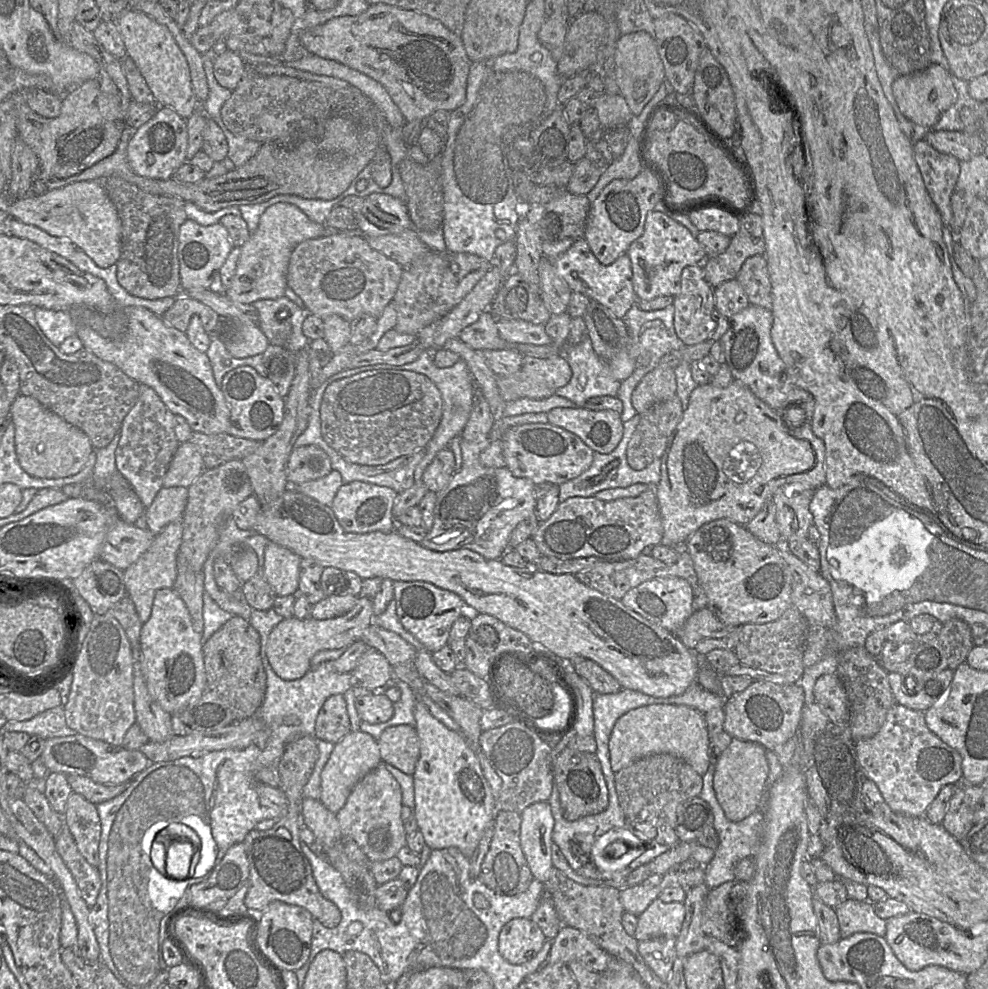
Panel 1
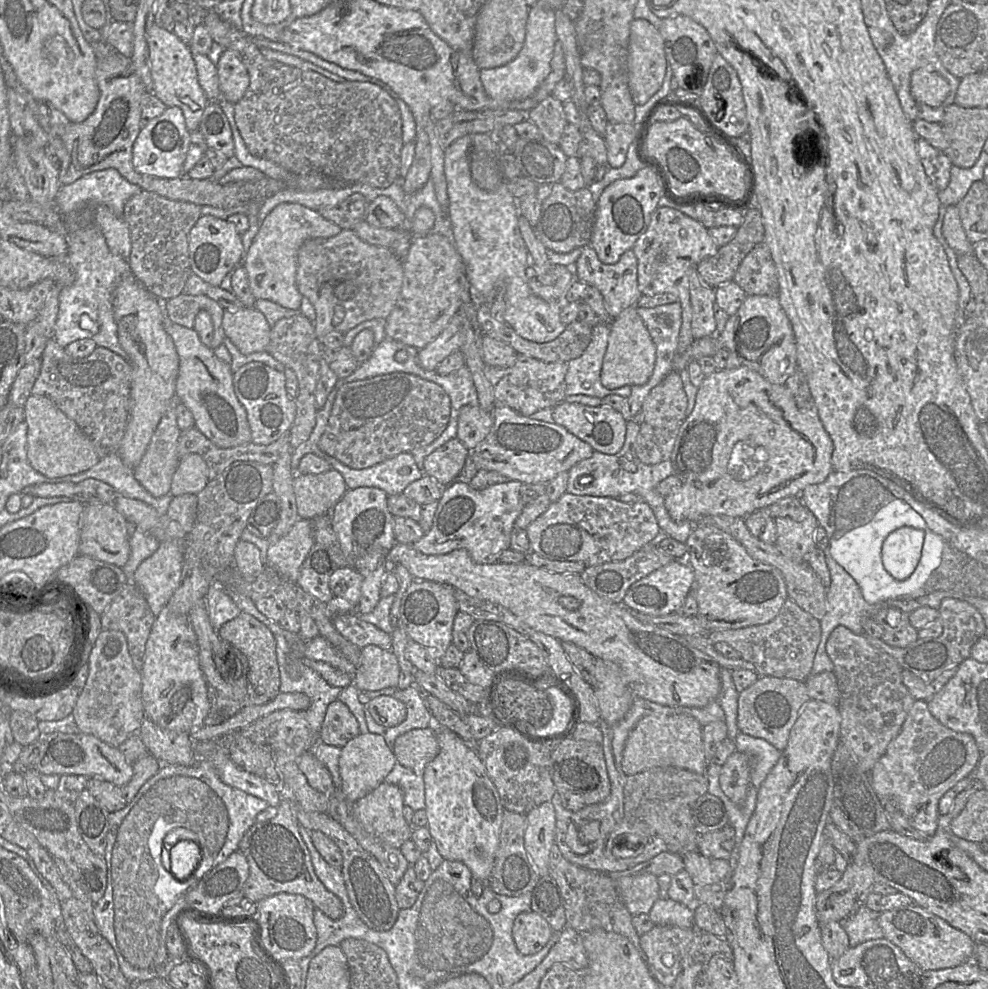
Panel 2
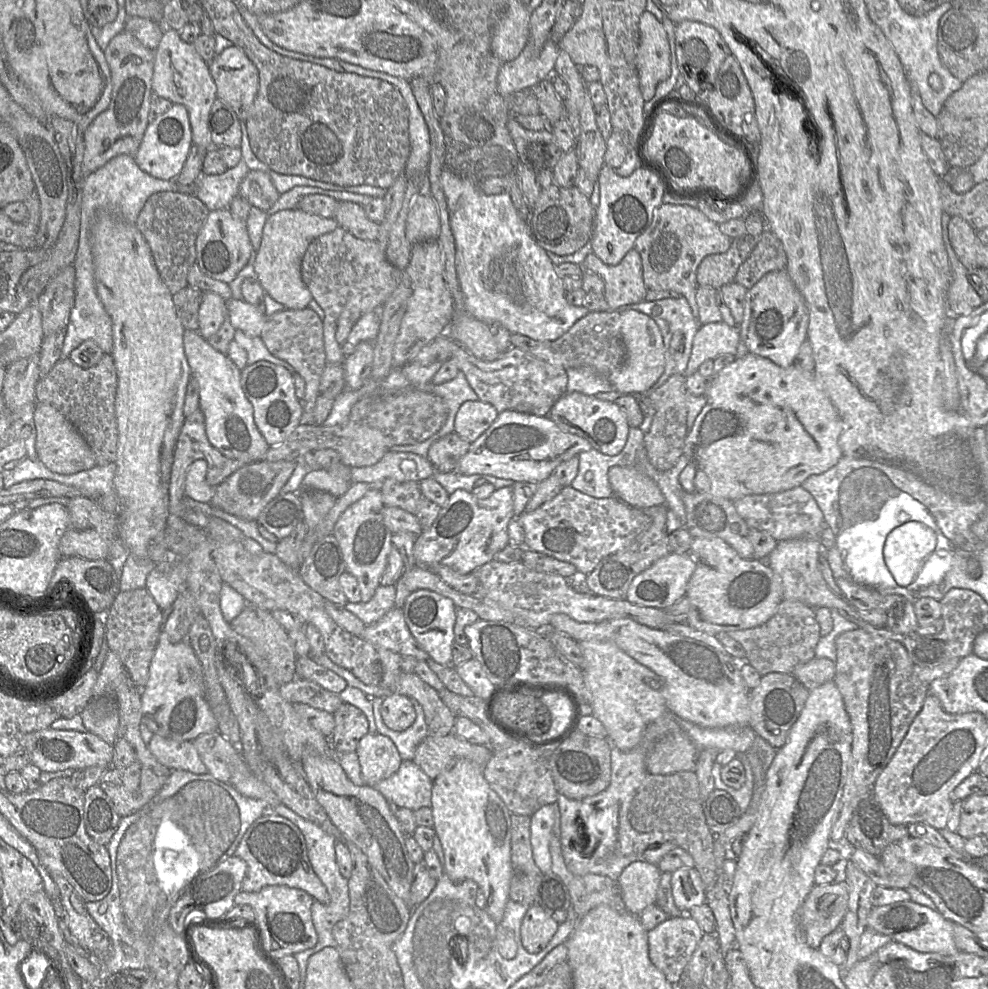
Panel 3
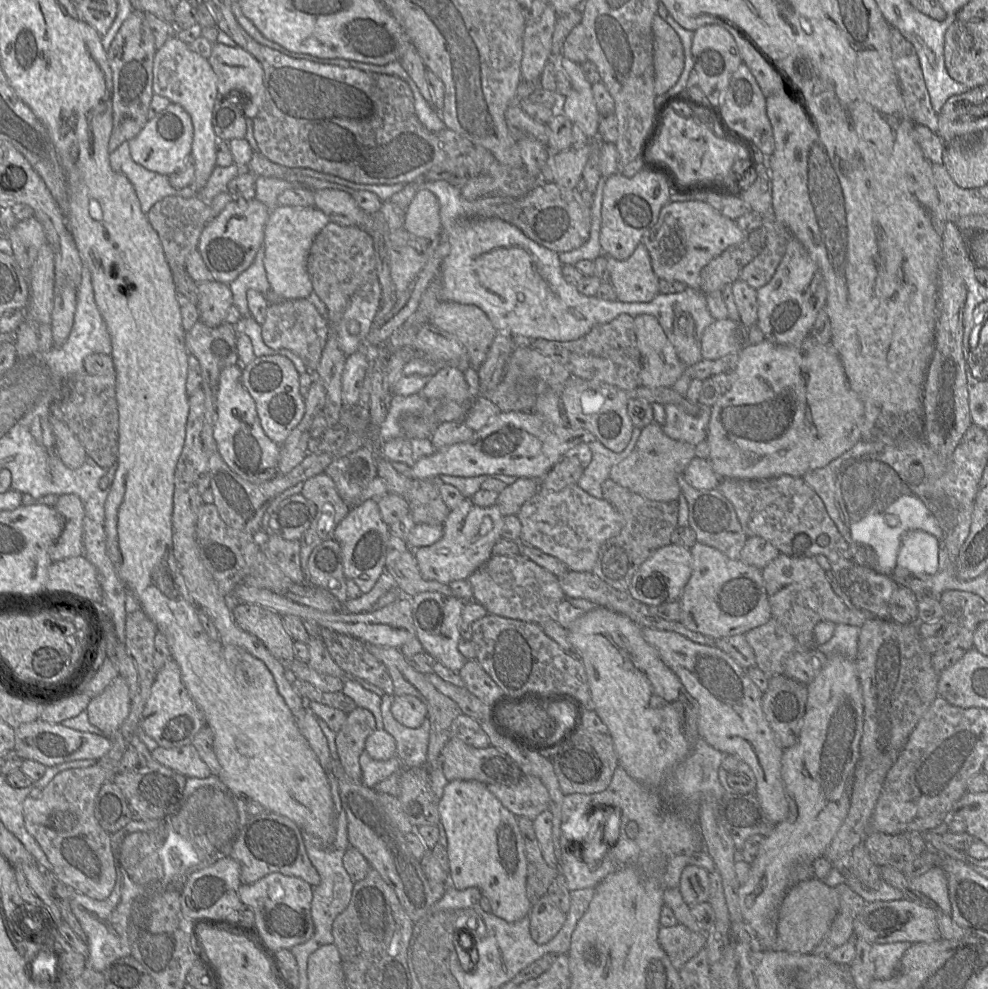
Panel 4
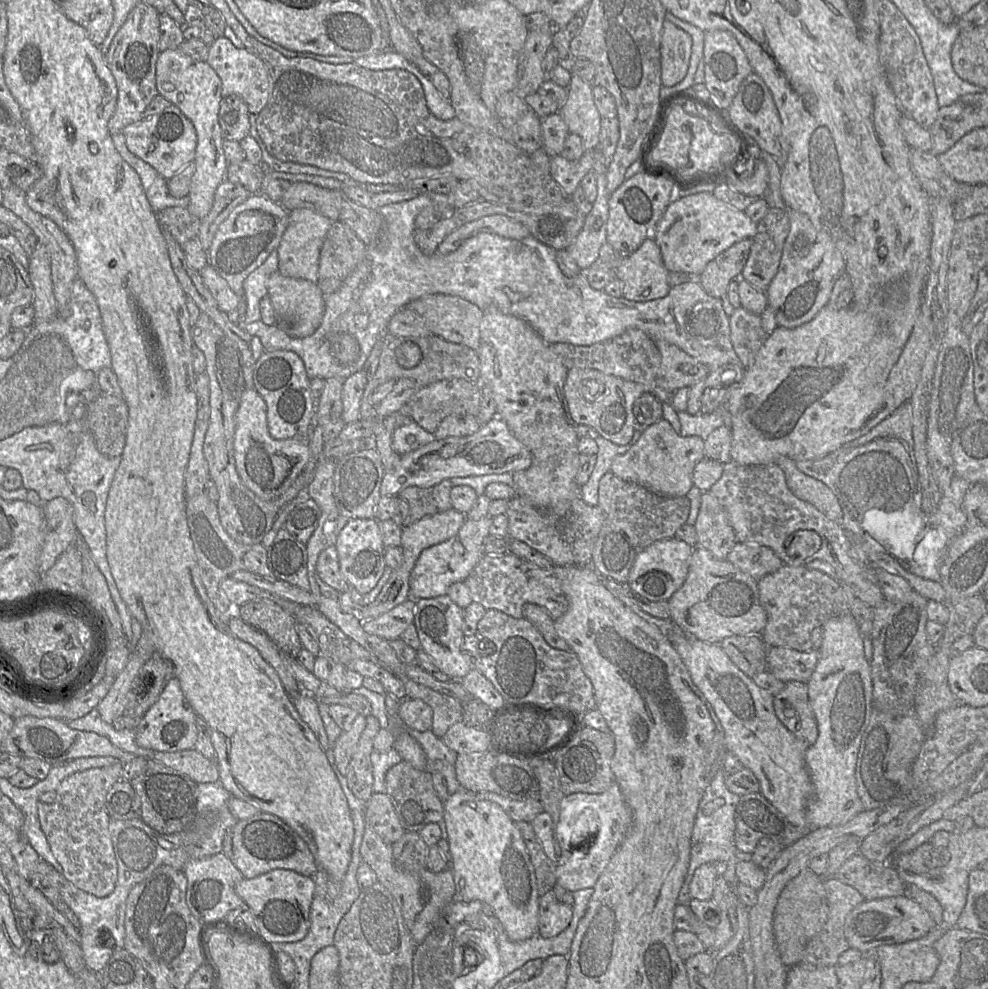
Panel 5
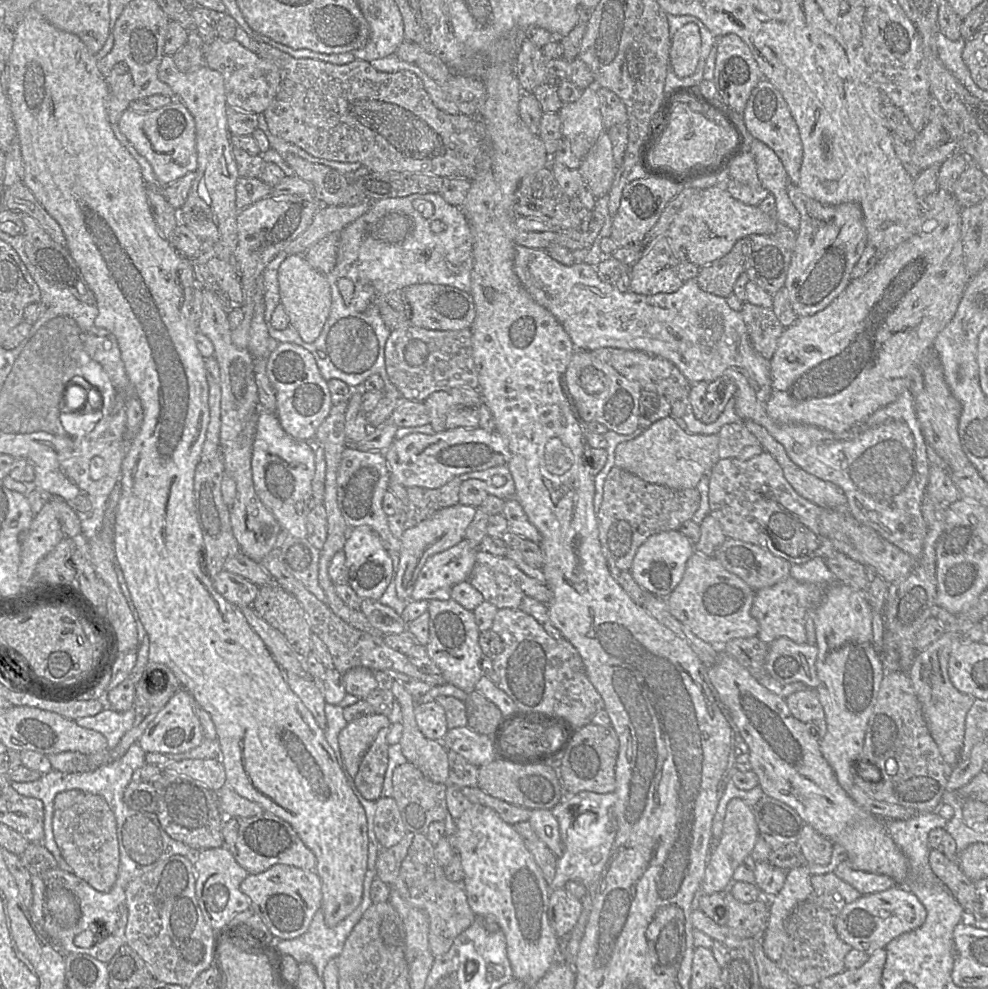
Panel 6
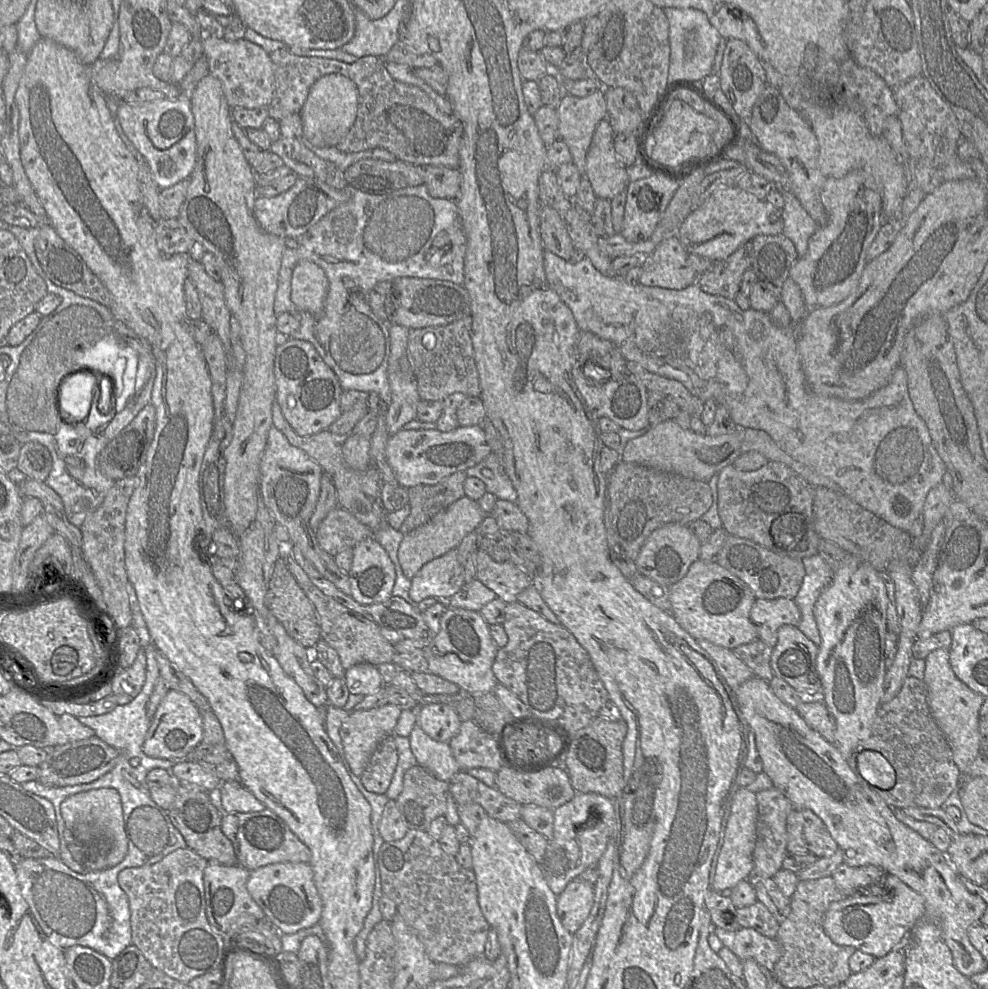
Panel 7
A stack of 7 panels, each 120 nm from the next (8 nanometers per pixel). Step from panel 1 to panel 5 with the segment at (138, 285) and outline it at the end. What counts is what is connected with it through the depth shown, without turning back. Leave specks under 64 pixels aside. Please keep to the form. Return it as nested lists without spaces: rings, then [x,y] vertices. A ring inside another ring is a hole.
[[[167,207],[158,211],[156,217],[161,229],[167,230],[181,247],[198,236],[201,220],[193,216],[186,207]]]

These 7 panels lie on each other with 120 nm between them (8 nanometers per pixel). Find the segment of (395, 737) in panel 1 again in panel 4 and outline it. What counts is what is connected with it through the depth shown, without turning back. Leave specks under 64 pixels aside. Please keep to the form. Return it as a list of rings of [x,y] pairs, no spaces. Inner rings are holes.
[[[449,739],[442,750],[442,770],[448,781],[475,780],[488,784],[514,785],[524,775],[519,766],[501,750],[489,746],[475,748],[459,739]]]

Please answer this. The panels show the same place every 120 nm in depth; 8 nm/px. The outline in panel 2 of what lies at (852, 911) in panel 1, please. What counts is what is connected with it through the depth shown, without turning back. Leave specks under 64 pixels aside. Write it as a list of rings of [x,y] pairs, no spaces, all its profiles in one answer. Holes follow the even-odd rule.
[[[859,903],[843,921],[843,928],[849,937],[850,947],[869,940],[884,938],[884,932],[878,922],[879,914],[870,910],[865,903]]]

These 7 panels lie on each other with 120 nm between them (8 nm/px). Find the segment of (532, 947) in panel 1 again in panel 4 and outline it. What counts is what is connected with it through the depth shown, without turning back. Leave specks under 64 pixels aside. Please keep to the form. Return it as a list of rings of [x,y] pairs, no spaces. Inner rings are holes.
[[[545,894],[532,905],[529,918],[531,938],[538,945],[543,945],[552,940],[560,931],[565,923],[566,914]]]

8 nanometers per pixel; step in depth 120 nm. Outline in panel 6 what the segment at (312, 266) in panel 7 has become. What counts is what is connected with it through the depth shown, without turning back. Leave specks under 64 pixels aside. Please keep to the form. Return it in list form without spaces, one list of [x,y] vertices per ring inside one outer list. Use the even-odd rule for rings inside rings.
[[[290,254],[278,269],[280,303],[292,325],[305,342],[314,341],[323,329],[331,305],[330,286],[327,277],[312,268],[301,254]]]

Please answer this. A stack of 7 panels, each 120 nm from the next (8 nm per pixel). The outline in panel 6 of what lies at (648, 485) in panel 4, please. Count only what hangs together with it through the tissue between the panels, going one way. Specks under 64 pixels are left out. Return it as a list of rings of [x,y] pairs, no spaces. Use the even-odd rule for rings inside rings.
[[[668,416],[653,423],[639,437],[620,443],[615,450],[615,466],[638,476],[648,483],[667,486],[676,490],[696,488],[699,481],[704,476],[709,476],[713,466],[720,460],[718,445],[719,437],[717,434],[691,434],[683,430],[674,417]]]

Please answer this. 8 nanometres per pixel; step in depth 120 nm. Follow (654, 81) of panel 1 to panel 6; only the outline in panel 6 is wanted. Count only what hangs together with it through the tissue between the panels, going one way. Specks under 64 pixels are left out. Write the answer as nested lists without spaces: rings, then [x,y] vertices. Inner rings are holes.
[[[694,23],[682,26],[672,36],[669,54],[670,66],[679,78],[692,76],[701,52],[701,34]]]

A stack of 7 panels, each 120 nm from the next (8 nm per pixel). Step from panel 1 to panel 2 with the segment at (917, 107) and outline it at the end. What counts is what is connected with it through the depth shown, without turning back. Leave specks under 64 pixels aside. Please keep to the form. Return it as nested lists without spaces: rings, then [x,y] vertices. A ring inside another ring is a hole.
[[[919,68],[910,77],[910,93],[919,104],[940,106],[950,91],[947,80],[934,70]]]

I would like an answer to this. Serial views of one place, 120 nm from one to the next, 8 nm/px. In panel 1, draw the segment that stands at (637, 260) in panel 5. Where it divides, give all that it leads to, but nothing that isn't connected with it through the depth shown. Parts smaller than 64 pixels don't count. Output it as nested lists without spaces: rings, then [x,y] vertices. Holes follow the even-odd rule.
[[[579,238],[566,252],[553,260],[553,264],[557,275],[572,292],[581,293],[605,306],[618,319],[624,320],[630,308],[638,302],[632,282],[631,261],[627,254],[621,255],[610,265],[602,265],[592,253],[587,241]]]

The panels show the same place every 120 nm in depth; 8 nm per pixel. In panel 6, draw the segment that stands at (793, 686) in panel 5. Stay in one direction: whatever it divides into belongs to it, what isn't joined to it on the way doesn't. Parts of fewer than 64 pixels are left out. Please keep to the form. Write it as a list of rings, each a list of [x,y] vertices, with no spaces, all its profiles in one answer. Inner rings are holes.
[[[807,688],[794,692],[785,698],[785,702],[794,718],[803,723],[812,724],[810,726],[811,733],[811,727],[815,727],[816,738],[820,742],[827,732],[827,724],[825,721],[824,709],[819,701],[817,691],[815,689]]]

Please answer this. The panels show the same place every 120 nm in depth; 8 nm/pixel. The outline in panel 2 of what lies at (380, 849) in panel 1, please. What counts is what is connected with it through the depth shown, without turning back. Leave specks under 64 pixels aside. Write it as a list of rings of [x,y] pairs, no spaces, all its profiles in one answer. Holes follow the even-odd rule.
[[[381,783],[354,802],[354,814],[362,826],[387,844],[400,848],[411,839],[413,827],[403,815],[404,795],[393,784]]]

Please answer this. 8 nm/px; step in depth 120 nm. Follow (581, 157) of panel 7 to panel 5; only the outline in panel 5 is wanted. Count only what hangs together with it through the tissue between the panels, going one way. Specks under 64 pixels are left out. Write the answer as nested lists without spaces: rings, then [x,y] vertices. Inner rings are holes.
[[[577,74],[571,75],[568,98],[559,113],[567,124],[569,133],[581,138],[585,151],[598,147],[602,116],[594,103],[593,86]]]

